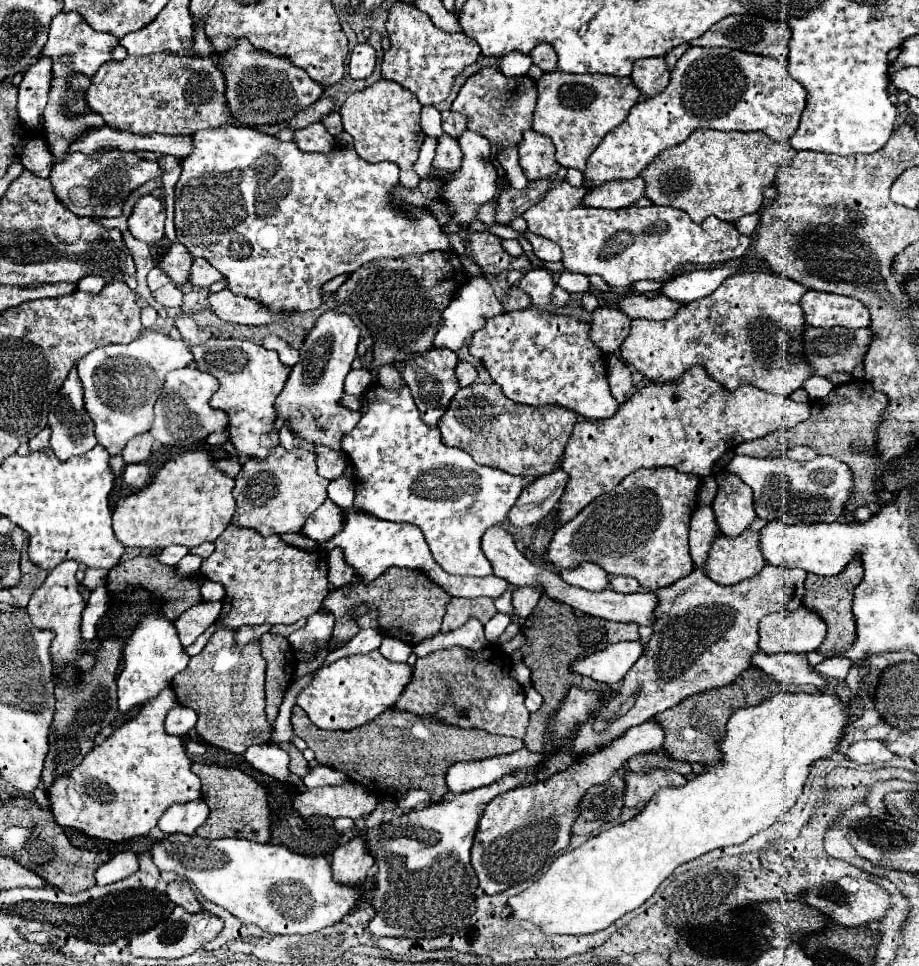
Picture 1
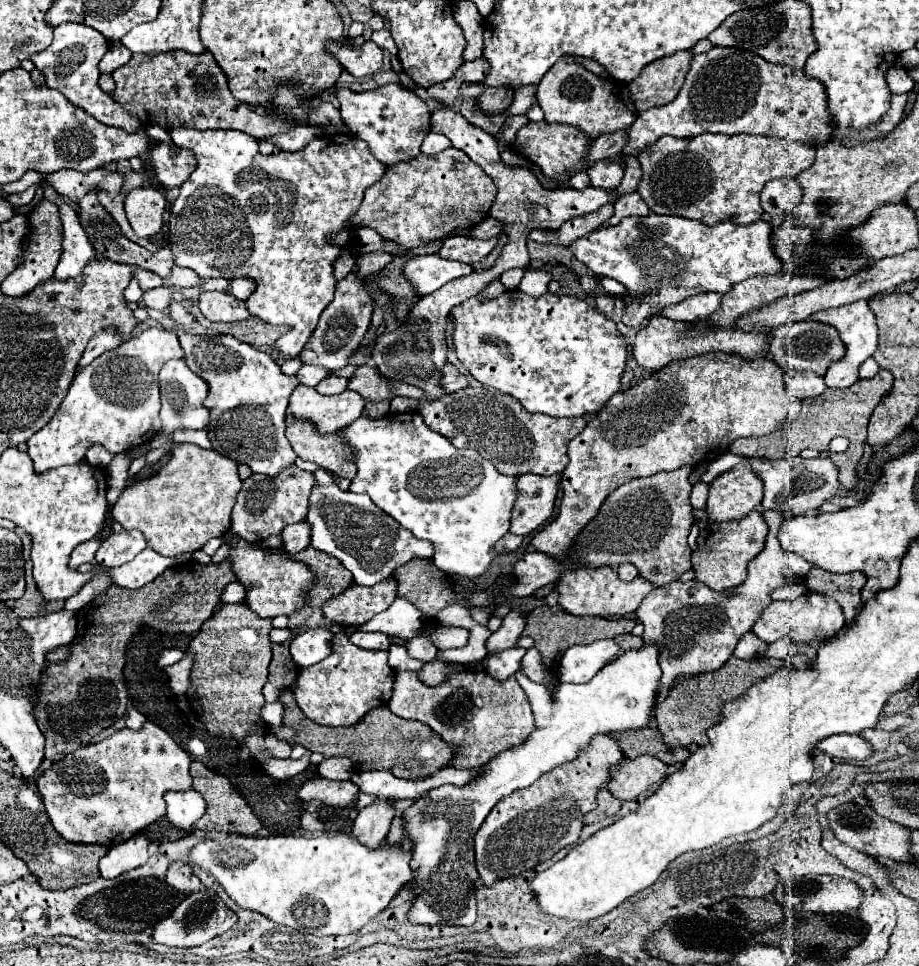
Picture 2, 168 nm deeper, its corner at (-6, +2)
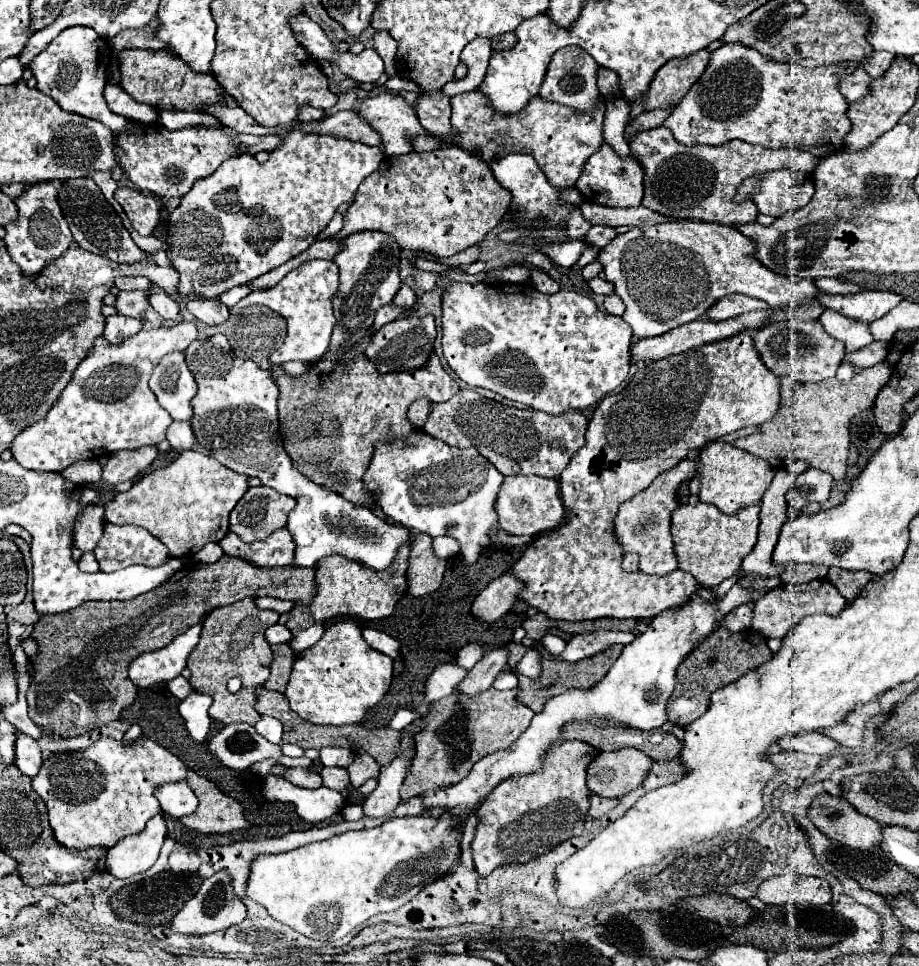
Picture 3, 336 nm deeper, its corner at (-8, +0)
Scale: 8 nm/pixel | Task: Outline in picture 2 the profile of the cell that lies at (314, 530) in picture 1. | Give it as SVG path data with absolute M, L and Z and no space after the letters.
M298 522L298 524L290 524L282 530L282 540L284 540L284 550L290 554L300 552L302 548L306 548L310 544L310 534L312 528L308 522Z

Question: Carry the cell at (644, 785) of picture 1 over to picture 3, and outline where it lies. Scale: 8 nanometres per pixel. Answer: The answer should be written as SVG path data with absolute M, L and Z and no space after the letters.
M634 748L600 752L588 766L588 790L604 798L620 798L638 788L652 760Z

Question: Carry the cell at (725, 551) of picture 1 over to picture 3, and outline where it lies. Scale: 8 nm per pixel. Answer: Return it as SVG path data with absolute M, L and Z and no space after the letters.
M684 504L672 512L672 538L678 568L696 576L706 588L716 588L722 580L740 570L742 558L754 548L758 538L758 512L760 504L744 506L740 512L728 516L712 504Z

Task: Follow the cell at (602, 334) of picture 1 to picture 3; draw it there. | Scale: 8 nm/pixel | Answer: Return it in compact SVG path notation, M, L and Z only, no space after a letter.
M608 294L606 300L604 300L604 308L608 314L614 314L614 316L622 316L624 314L624 302L616 296L616 294Z

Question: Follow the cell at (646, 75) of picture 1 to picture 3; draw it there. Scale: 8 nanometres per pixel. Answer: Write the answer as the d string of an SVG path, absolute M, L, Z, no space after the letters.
M700 50L686 58L674 58L666 62L654 76L648 94L642 98L646 110L674 108L690 90L690 86L702 76L710 62L710 52Z

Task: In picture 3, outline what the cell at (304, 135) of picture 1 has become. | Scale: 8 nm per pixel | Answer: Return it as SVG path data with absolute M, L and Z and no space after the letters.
M160 122L152 124L132 124L130 134L114 134L116 136L116 162L124 170L124 176L140 190L150 192L162 198L184 196L192 184L200 178L214 174L214 170L228 158L238 154L258 154L272 152L282 138L280 136L252 136L252 134L236 134L230 136L222 128L208 126L188 126L182 130L166 130Z

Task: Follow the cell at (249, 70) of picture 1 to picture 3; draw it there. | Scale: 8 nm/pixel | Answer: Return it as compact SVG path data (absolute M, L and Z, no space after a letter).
M388 92L376 98L366 98L358 112L382 136L382 148L386 156L408 154L412 150L412 138L426 132L420 126L412 106L400 96Z

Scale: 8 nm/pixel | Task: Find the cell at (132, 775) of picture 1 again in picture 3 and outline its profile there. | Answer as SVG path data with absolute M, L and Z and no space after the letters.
M102 738L94 746L82 752L56 752L48 760L42 762L40 772L32 778L34 792L44 800L48 808L50 828L54 838L72 850L86 850L92 846L112 848L120 838L138 834L144 830L146 820L160 812L158 800L154 798L154 786L166 782L178 782L186 778L188 768L180 758L176 758L170 750L158 746L150 738L140 738L132 744L122 740Z

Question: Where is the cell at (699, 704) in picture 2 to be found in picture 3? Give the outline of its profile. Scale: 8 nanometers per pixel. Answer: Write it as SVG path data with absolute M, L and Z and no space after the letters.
M720 626L716 628L706 640L702 640L688 658L678 666L676 672L676 690L672 692L672 698L668 702L668 720L674 724L680 724L682 728L688 726L696 716L708 708L708 698L714 690L734 682L748 670L764 664L772 652L766 646L766 638L756 634L752 628L742 632L730 632L728 628Z

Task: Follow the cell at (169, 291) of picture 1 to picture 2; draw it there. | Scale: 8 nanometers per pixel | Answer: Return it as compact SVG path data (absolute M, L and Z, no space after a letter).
M160 286L160 288L154 288L154 290L148 290L144 292L140 304L146 306L146 308L154 308L154 310L168 310L170 308L170 302L172 302L172 288L168 286Z

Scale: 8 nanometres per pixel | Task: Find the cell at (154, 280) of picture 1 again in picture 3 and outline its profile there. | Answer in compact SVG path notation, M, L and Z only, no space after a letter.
M136 276L136 278L116 278L114 280L114 286L118 290L148 290L152 282L148 278L142 278L142 276Z

